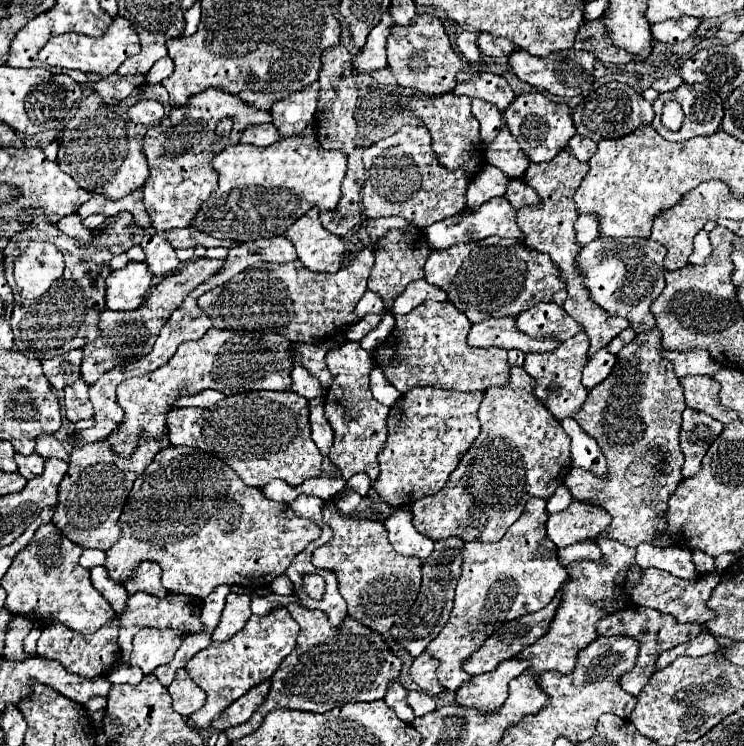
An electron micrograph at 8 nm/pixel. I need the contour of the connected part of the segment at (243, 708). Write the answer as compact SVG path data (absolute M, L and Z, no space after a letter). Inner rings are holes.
M262 682L262 684L254 686L252 690L248 690L248 694L244 694L236 702L232 702L232 706L228 706L228 710L224 710L224 714L220 714L220 718L216 718L216 722L212 722L212 726L216 730L228 730L230 726L248 722L248 718L258 710L258 706L268 696L268 690L270 690L270 682Z

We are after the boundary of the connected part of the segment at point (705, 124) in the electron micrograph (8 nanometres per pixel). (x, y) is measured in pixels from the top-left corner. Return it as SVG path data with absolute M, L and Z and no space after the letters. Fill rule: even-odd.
M682 84L674 92L660 94L652 106L654 106L654 114L656 114L652 126L662 138L666 138L670 142L714 134L720 128L722 114L724 114L720 96L702 84ZM668 100L676 100L684 110L686 120L684 120L684 126L680 132L670 132L660 122L662 108Z

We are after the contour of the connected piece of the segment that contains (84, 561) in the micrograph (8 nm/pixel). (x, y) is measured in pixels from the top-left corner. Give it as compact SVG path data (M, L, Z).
M84 550L80 556L80 566L92 570L94 566L102 566L106 562L106 554L100 550Z

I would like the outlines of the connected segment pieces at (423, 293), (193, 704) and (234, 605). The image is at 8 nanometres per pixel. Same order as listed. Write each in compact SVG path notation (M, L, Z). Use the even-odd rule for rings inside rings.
M416 280L410 282L408 288L394 300L392 304L392 314L408 314L412 308L420 306L426 300L436 300L436 302L446 302L444 290L428 284L426 280Z
M184 668L177 670L175 681L167 690L172 697L174 711L184 717L200 709L206 702L206 693L189 677Z
M228 594L222 618L220 618L216 630L212 632L212 640L214 642L230 640L234 634L238 634L244 628L246 620L250 616L252 616L250 596L246 596L246 594Z

